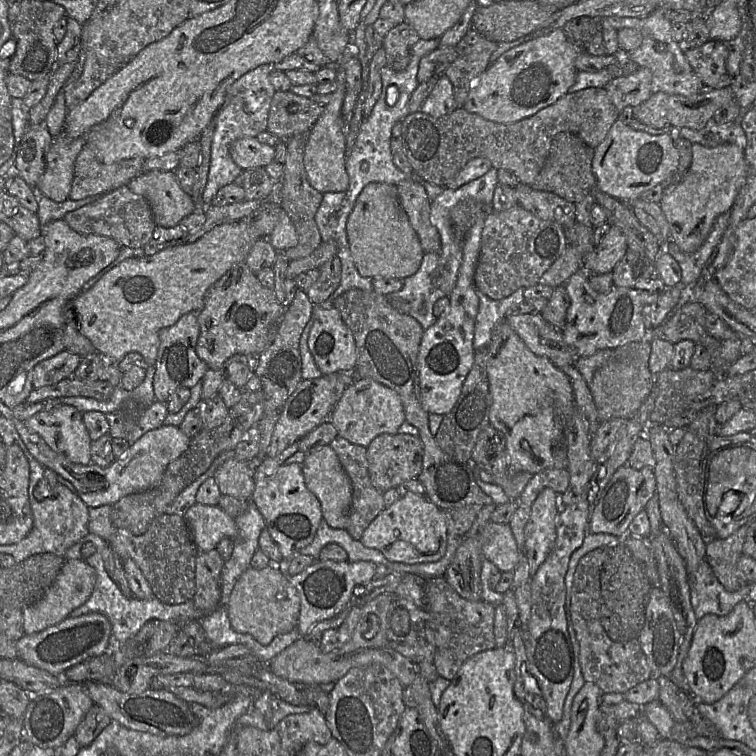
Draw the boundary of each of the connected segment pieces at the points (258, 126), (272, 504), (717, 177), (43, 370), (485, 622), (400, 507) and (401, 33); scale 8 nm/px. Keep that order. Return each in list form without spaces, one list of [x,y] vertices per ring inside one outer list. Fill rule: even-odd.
[[[262,64],[237,79],[226,92],[224,104],[215,114],[215,131],[211,144],[211,156],[207,183],[202,194],[202,206],[205,209],[211,205],[217,192],[224,186],[236,183],[243,170],[232,160],[230,145],[244,137],[257,137],[267,131],[268,115],[271,100],[276,92],[270,82],[273,64]]]
[[[298,463],[280,465],[271,475],[257,481],[251,496],[251,502],[256,505],[262,514],[266,522],[266,528],[271,538],[278,545],[284,561],[289,561],[299,555],[300,550],[313,541],[323,519],[321,504],[318,498],[306,487],[302,465]]]
[[[725,143],[716,147],[692,144],[691,165],[678,184],[668,184],[660,202],[669,224],[672,241],[686,253],[700,248],[717,217],[729,212],[746,182],[747,164],[744,149]]]
[[[63,350],[57,355],[41,361],[33,370],[33,387],[51,386],[71,377],[81,360],[82,357],[78,354]]]
[[[442,576],[428,578],[425,609],[434,618],[436,651],[433,664],[439,676],[452,680],[460,666],[478,652],[496,647],[494,637],[495,605],[484,600],[471,601],[460,596]]]
[[[407,493],[391,506],[385,507],[364,530],[361,543],[379,550],[387,560],[404,564],[431,563],[446,552],[448,532],[442,509],[425,495]]]
[[[407,22],[395,25],[383,40],[387,60],[385,67],[395,72],[404,71],[410,62],[411,49],[419,39],[415,29]]]

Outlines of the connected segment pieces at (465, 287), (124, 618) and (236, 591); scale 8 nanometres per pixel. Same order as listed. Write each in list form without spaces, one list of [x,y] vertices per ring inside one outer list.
[[[485,216],[476,219],[464,235],[462,262],[456,285],[448,297],[450,302],[448,309],[436,319],[432,326],[423,332],[417,357],[417,371],[421,405],[428,414],[444,416],[451,411],[473,365],[475,356],[473,347],[474,324],[479,306],[479,299],[475,292],[474,274],[480,255],[484,219]]]
[[[77,542],[66,551],[64,559],[65,561],[71,559],[81,559],[95,569],[97,578],[91,596],[83,605],[74,609],[70,613],[70,616],[79,617],[88,613],[100,613],[106,616],[112,627],[110,648],[115,645],[120,645],[122,642],[135,635],[143,627],[143,625],[150,620],[158,619],[182,625],[191,620],[201,620],[202,617],[205,616],[195,608],[192,600],[182,604],[170,605],[161,602],[155,596],[149,599],[138,599],[135,596],[126,597],[109,576],[105,568],[102,547],[94,548],[91,546],[89,548],[85,548],[85,546]]]
[[[270,564],[261,570],[249,567],[235,583],[227,611],[230,624],[236,632],[249,634],[258,643],[267,645],[277,635],[297,628],[300,597],[288,576],[276,564]]]

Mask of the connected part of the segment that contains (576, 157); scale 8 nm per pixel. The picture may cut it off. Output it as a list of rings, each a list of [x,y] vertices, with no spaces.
[[[568,132],[557,134],[551,142],[545,164],[531,188],[556,194],[574,204],[583,200],[588,194],[593,195],[593,191],[597,187],[596,178],[592,171],[594,151],[595,149],[588,146],[575,134]]]

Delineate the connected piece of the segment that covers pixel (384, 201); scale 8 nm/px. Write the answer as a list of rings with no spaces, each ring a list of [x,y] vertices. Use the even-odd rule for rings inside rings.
[[[372,182],[364,187],[356,200],[346,225],[350,253],[358,273],[365,278],[397,278],[404,280],[420,268],[424,251],[419,237],[400,205],[397,187],[393,184]]]

